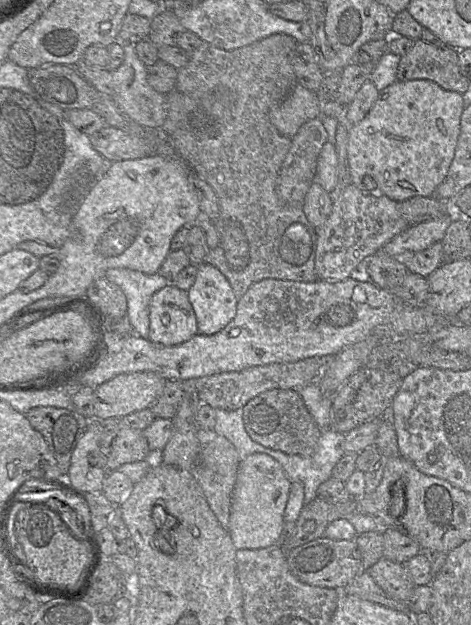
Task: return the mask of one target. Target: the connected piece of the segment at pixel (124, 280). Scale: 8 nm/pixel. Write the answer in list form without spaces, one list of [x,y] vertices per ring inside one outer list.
[[[127,268],[109,269],[104,278],[123,291],[127,300],[127,316],[132,333],[148,338],[150,300],[157,291],[169,284],[168,280],[158,272],[148,275]]]

